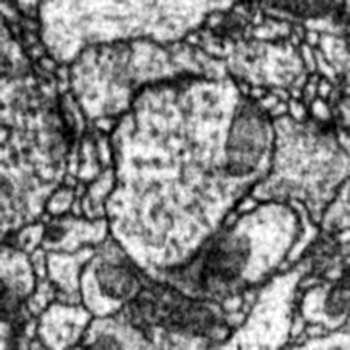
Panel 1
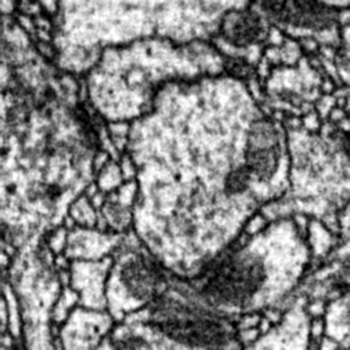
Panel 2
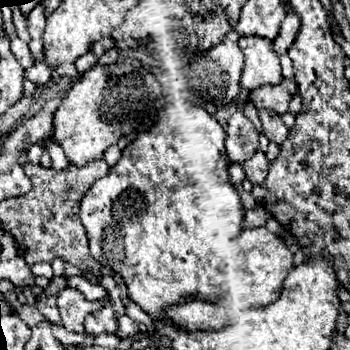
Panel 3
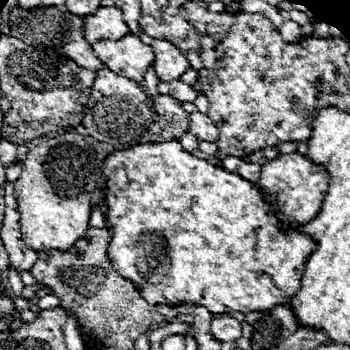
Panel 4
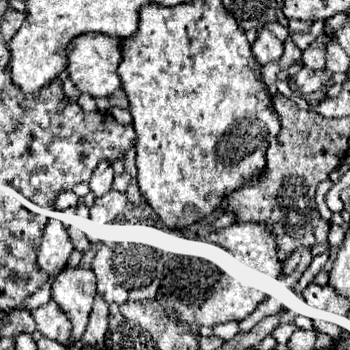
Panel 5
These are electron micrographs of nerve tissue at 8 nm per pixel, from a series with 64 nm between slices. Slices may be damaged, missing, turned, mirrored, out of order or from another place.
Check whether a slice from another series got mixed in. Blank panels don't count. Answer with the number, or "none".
none

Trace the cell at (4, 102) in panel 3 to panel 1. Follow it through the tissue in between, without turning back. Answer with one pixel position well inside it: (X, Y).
(329, 304)

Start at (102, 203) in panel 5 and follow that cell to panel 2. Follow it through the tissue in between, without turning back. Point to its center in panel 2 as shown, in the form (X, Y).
(117, 211)

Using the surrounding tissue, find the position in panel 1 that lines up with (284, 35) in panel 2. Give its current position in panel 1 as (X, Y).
(268, 18)

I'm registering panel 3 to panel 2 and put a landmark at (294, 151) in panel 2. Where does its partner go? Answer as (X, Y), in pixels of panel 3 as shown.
(77, 237)

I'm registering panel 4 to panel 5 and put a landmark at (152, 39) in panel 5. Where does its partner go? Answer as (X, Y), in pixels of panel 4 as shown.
(288, 235)

